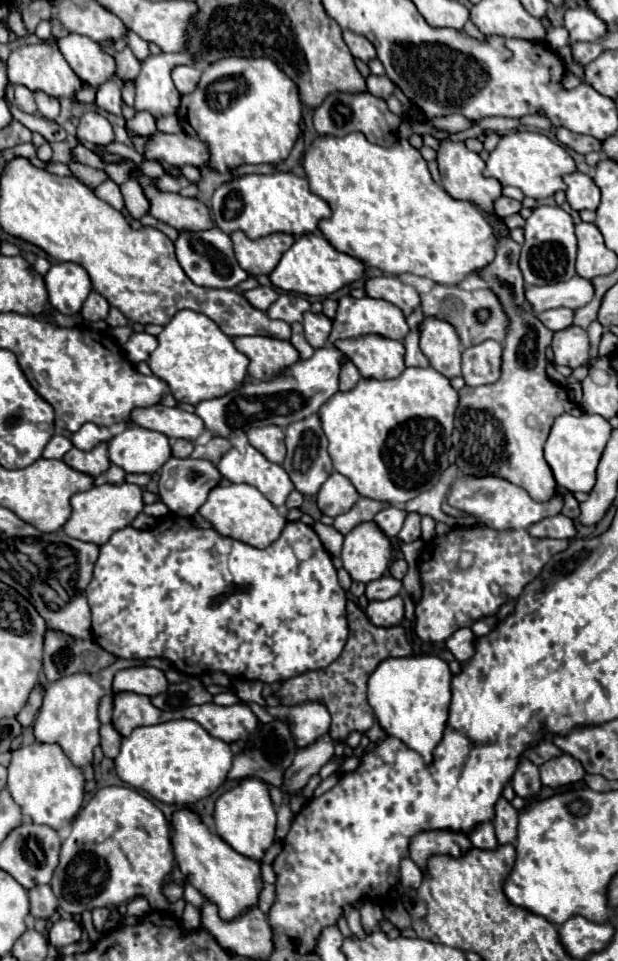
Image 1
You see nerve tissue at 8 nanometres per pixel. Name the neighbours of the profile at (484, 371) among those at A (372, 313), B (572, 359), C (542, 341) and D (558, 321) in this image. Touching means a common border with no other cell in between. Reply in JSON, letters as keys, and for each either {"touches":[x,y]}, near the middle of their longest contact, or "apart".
{"A":"apart","B":"apart","C":{"touches":[499,375]},"D":"apart"}

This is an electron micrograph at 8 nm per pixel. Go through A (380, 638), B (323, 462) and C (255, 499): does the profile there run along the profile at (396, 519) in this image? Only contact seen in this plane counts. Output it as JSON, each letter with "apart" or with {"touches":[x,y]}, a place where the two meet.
{"A":"apart","B":"apart","C":"apart"}

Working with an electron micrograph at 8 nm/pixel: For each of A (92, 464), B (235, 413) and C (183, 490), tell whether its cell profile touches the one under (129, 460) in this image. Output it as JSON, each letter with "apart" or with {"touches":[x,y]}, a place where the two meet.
{"A":{"touches":[107,453]},"B":"apart","C":{"touches":[163,465]}}

